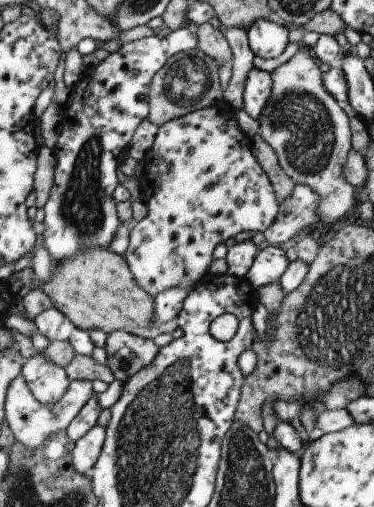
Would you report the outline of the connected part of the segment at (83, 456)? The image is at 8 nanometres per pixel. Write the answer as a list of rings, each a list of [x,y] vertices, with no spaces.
[[[95,425],[85,436],[77,442],[72,451],[75,468],[84,475],[90,476],[95,463],[101,456],[107,431],[106,426]]]

